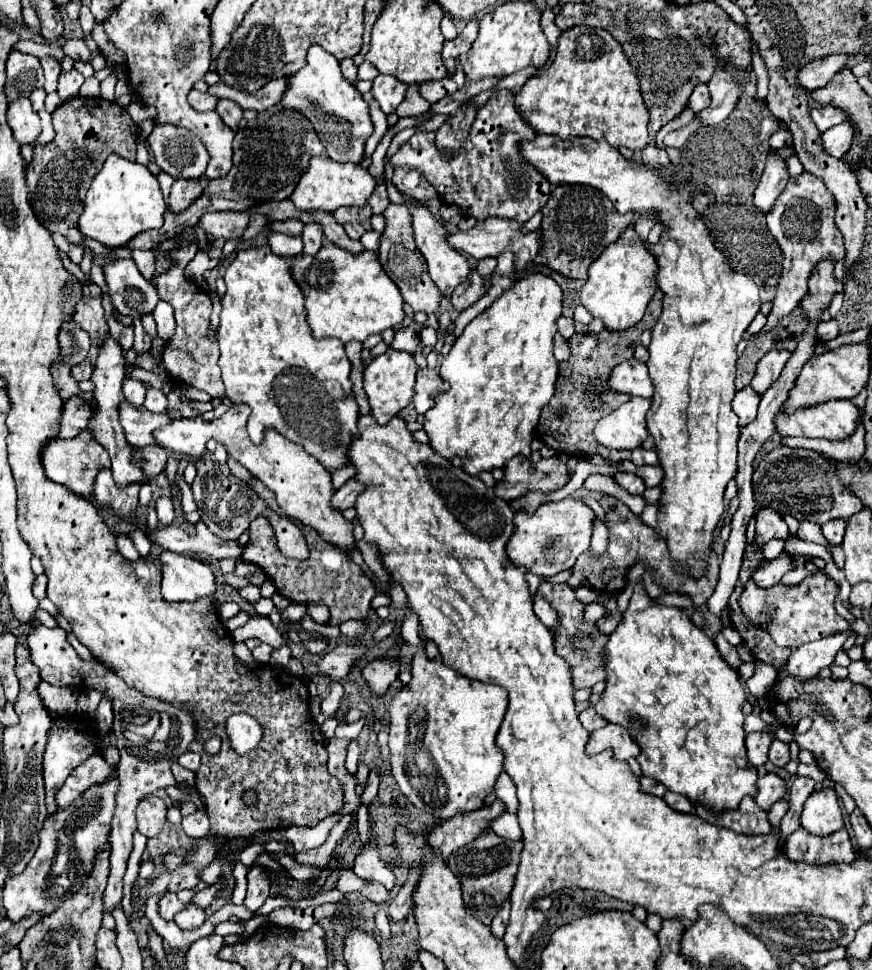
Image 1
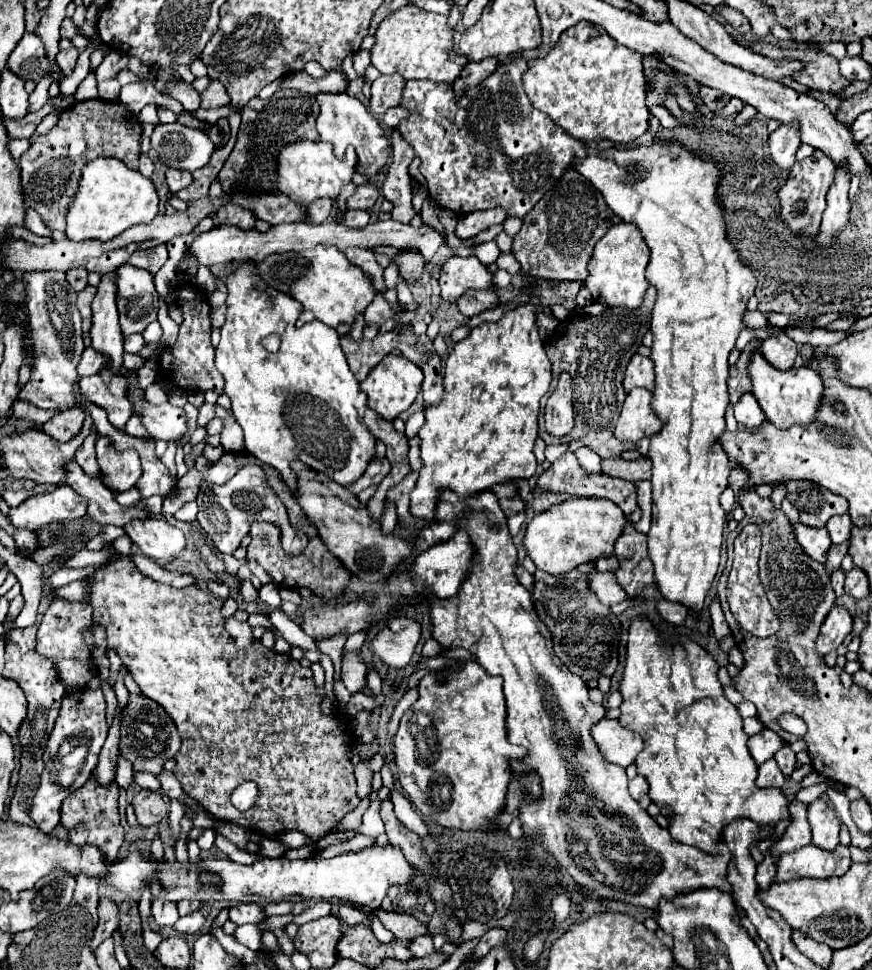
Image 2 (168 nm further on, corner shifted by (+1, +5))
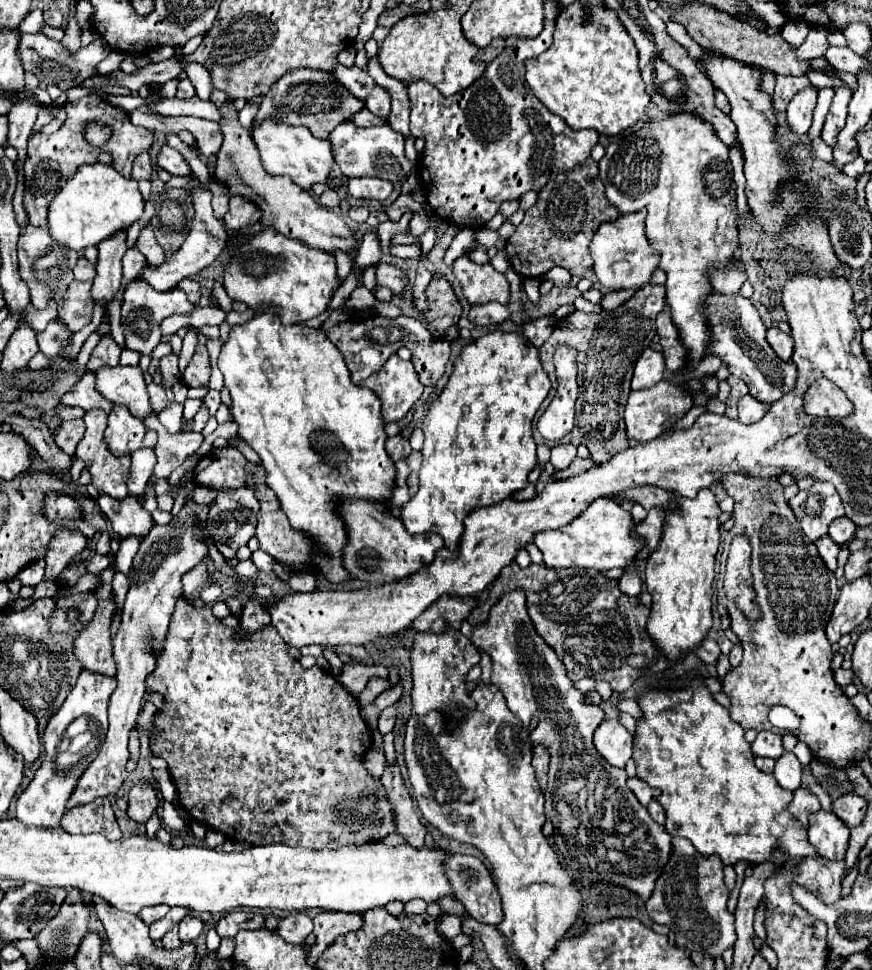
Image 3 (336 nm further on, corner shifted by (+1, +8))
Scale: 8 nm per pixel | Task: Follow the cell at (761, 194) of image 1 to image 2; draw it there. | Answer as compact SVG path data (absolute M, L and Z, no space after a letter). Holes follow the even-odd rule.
M780 125L774 133L770 133L768 137L768 147L770 147L770 155L774 159L774 163L784 169L784 171L790 171L792 165L794 165L794 155L796 155L796 149L800 145L800 137L798 137L798 131L796 127L792 125Z

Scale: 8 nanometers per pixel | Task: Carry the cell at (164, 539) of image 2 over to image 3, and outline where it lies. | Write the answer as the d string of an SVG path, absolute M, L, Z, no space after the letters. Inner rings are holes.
M100 494L98 504L102 512L112 522L112 530L116 536L126 538L132 534L146 536L148 530L154 526L150 514L138 504L138 496L128 494L124 500L114 500L108 494Z

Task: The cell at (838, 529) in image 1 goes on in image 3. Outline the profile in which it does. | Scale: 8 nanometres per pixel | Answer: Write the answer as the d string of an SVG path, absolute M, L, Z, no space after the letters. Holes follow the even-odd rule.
M842 516L842 518L838 518L838 520L834 520L834 522L830 524L828 536L830 536L838 546L842 546L842 544L846 544L846 542L854 536L854 532L856 532L854 522L850 522L850 518Z

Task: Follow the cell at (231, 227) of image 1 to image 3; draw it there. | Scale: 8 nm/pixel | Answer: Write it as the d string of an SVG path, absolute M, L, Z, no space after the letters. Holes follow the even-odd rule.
M236 194L230 198L230 208L224 216L224 224L230 230L238 230L238 228L254 226L260 218L262 218L262 210L256 204L252 204L248 198Z

